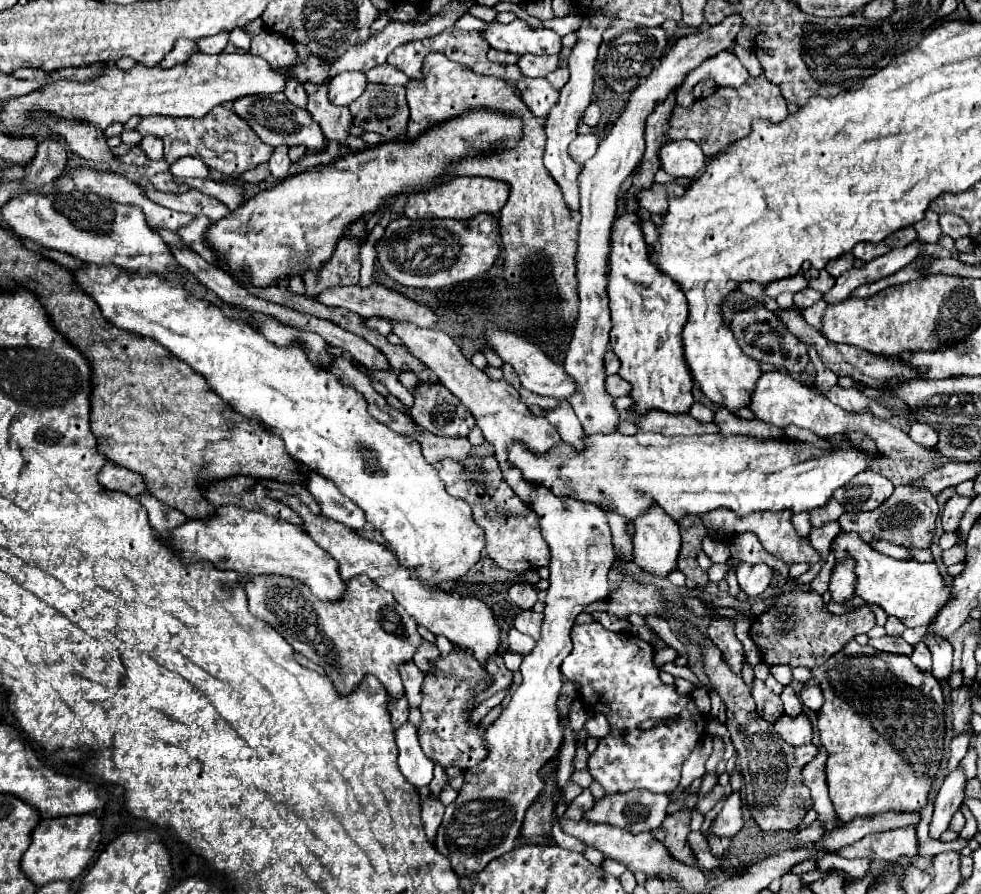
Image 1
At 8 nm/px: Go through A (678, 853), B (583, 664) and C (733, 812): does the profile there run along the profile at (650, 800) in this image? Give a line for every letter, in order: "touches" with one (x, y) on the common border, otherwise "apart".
A: touches (660, 823)
B: touches (639, 789)
C: apart

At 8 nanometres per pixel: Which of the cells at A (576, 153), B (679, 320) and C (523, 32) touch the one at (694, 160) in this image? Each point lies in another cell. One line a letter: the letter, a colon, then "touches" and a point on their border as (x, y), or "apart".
A: apart
B: touches (658, 153)
C: apart

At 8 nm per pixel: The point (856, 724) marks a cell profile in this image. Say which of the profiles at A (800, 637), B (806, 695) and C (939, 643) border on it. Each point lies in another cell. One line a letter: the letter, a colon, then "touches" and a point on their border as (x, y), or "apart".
A: touches (833, 654)
B: touches (823, 698)
C: touches (934, 677)

